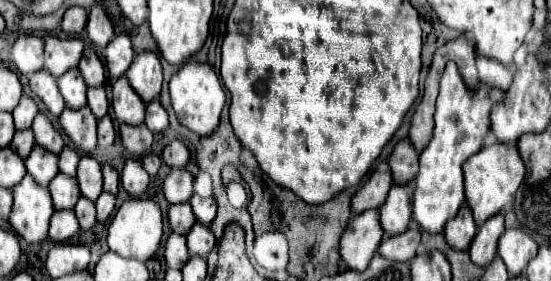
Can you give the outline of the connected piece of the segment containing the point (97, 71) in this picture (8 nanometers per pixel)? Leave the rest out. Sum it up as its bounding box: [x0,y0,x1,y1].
[78,48,104,86]

